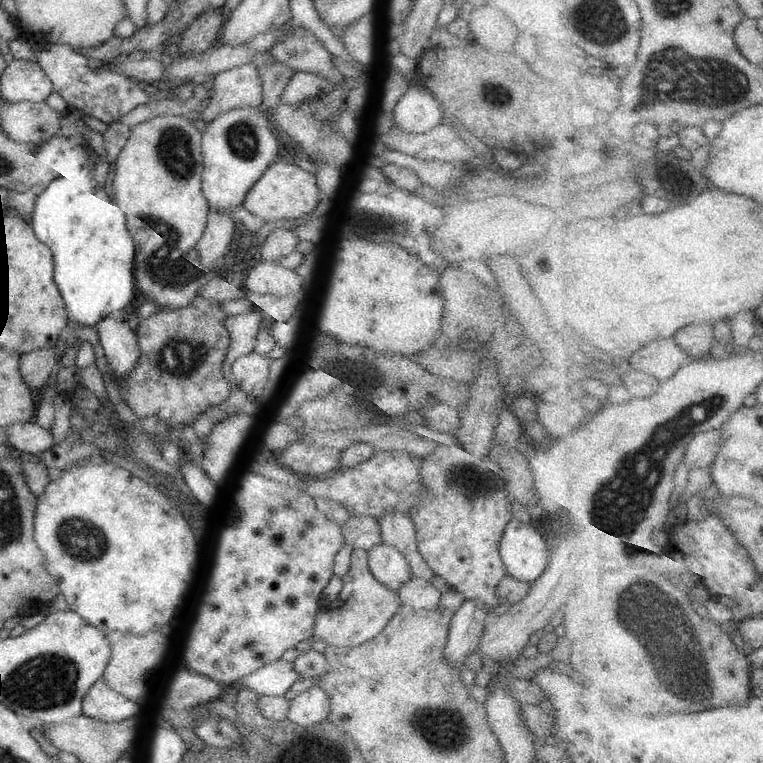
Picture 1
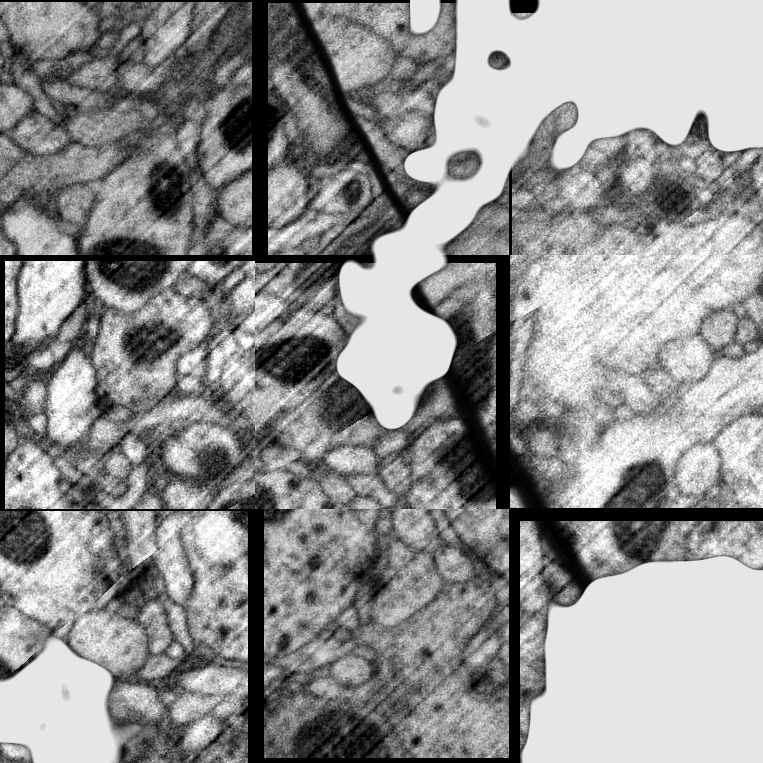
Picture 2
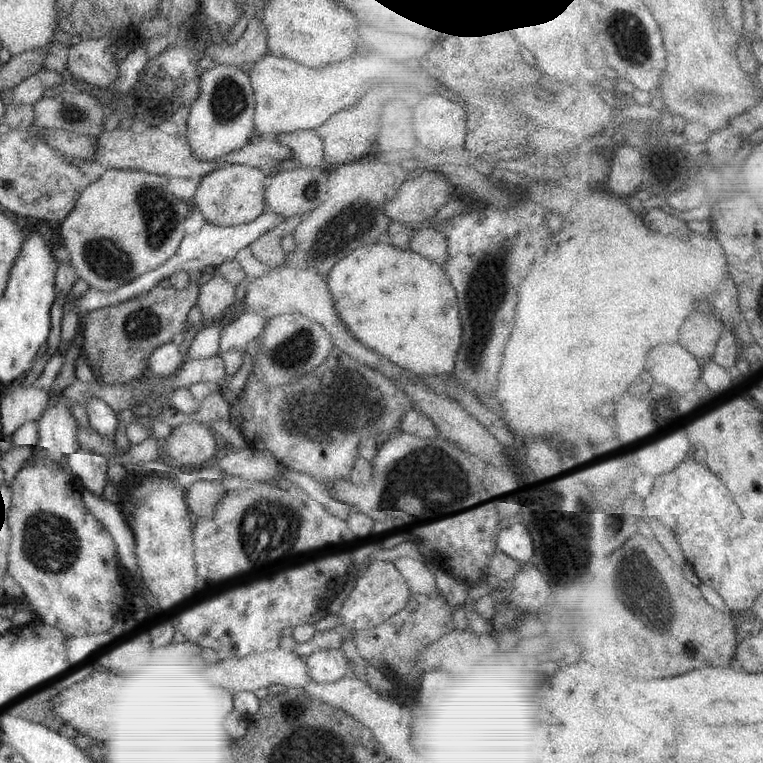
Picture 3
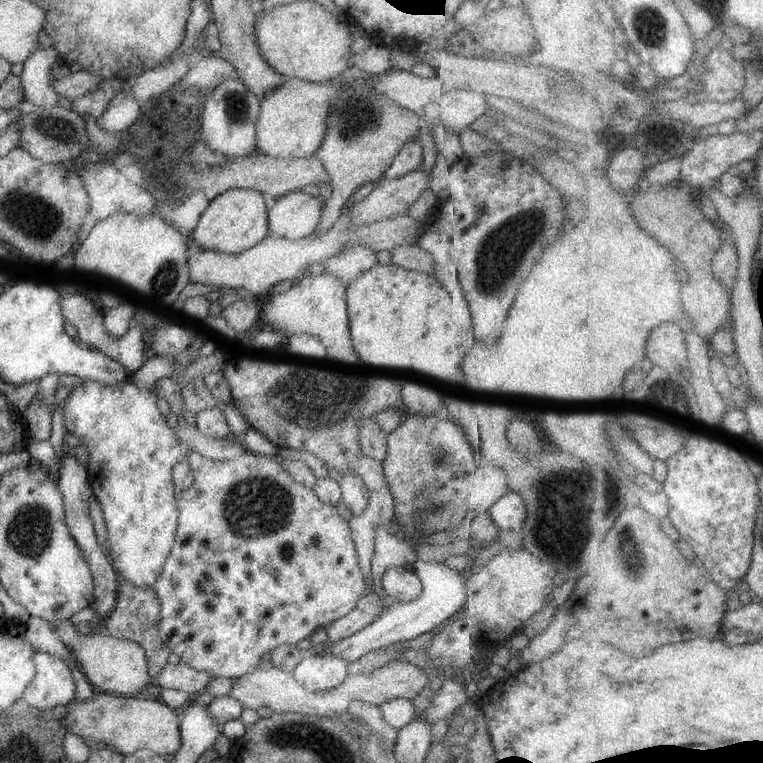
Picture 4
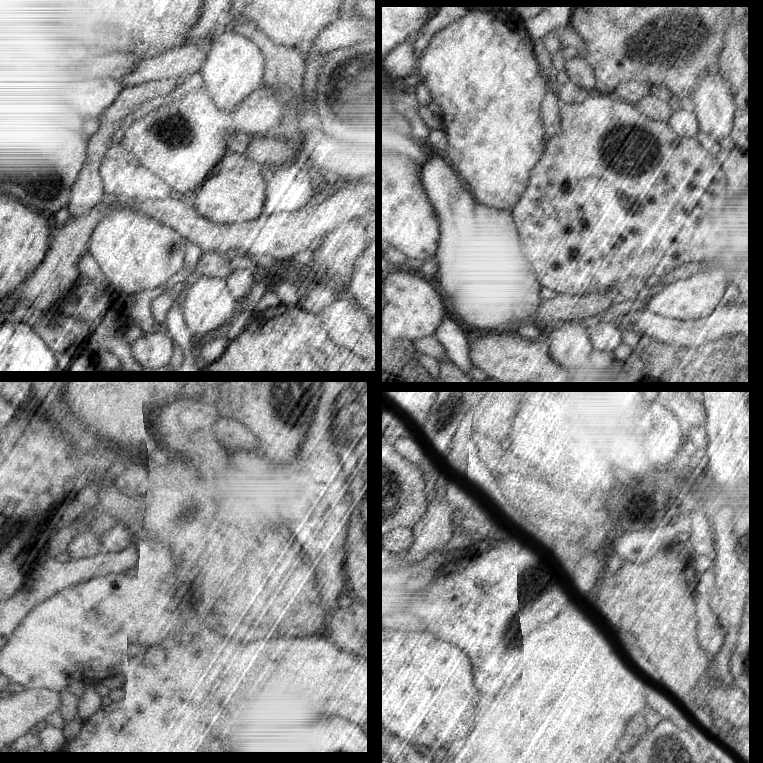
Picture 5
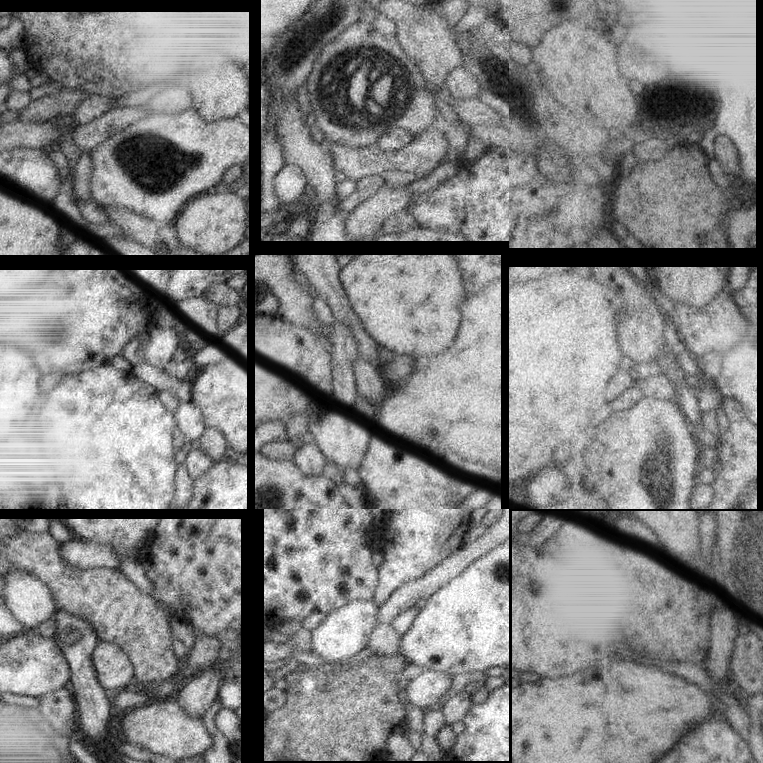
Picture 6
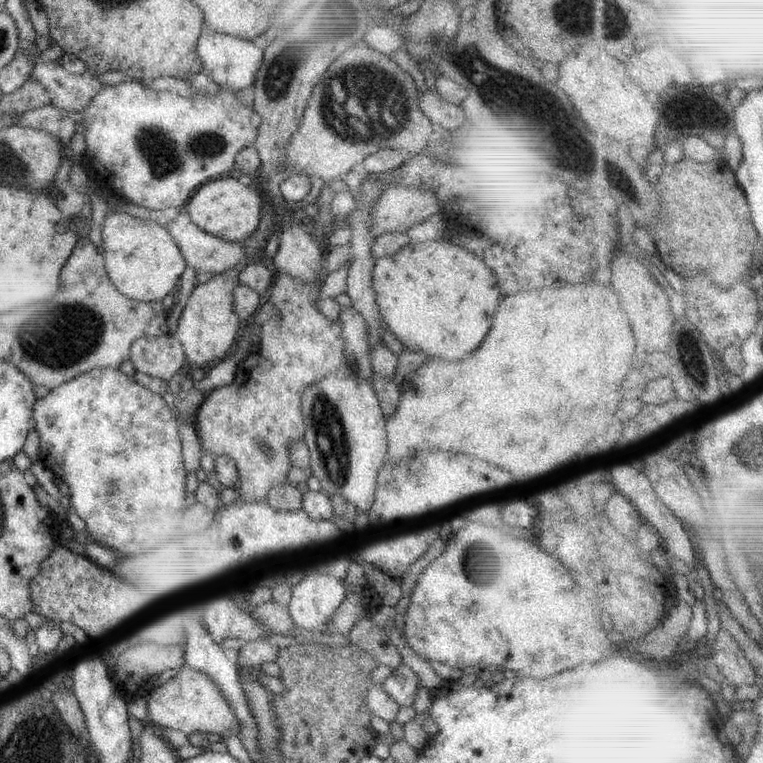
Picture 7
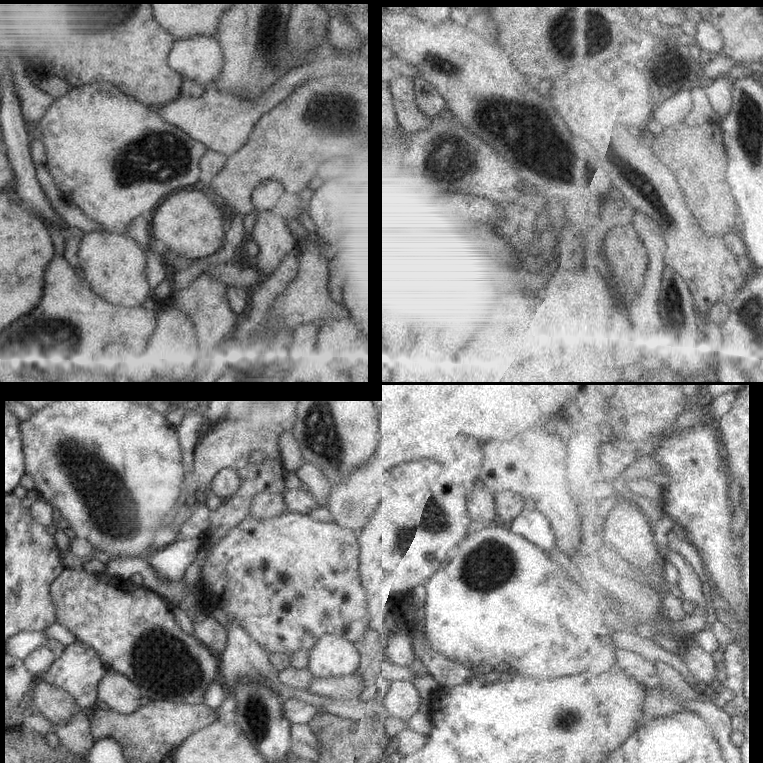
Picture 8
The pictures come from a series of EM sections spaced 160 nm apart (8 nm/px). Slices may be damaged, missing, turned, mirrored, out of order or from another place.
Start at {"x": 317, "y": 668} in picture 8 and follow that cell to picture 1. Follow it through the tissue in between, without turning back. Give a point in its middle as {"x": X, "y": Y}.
{"x": 312, "y": 707}

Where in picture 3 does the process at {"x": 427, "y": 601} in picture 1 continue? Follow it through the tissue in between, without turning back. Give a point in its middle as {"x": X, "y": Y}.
{"x": 420, "y": 581}

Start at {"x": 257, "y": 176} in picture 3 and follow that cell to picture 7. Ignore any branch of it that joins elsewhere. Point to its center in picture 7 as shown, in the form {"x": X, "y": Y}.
{"x": 225, "y": 208}

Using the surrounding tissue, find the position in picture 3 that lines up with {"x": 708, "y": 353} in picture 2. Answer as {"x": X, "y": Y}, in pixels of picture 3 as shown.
{"x": 697, "y": 375}

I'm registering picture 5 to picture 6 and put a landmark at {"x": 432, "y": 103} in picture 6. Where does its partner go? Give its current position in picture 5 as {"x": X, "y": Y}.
{"x": 430, "y": 504}

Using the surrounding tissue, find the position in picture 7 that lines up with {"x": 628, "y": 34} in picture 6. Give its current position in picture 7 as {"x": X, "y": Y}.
{"x": 644, "y": 50}

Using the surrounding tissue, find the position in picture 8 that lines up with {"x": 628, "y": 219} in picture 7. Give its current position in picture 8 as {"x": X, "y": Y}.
{"x": 619, "y": 190}

